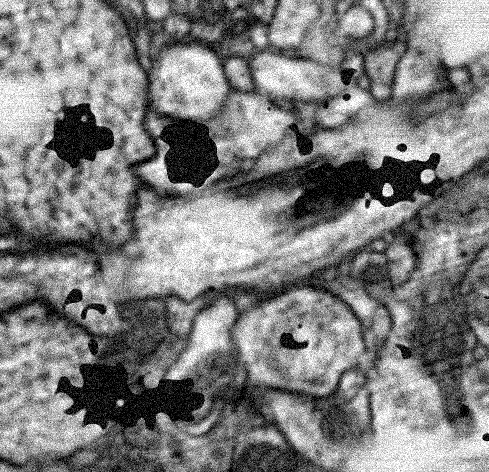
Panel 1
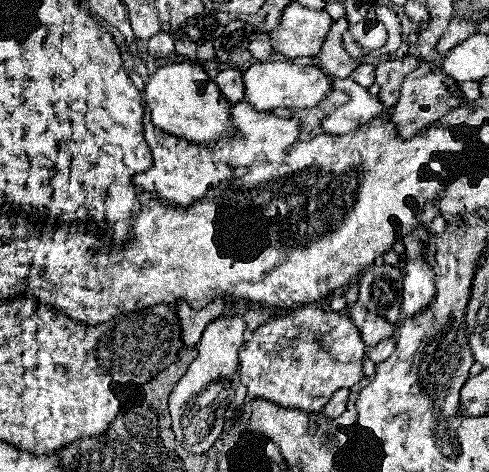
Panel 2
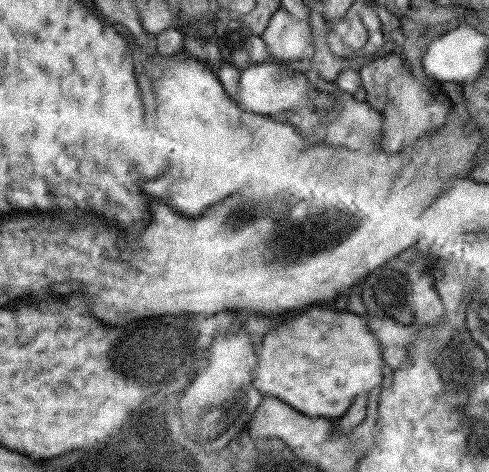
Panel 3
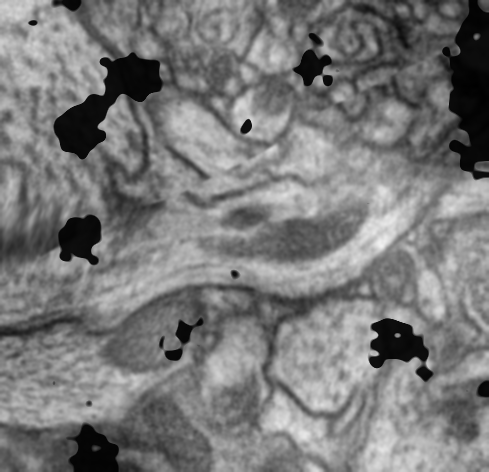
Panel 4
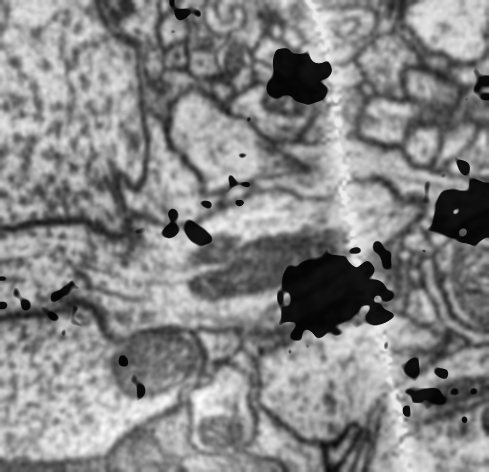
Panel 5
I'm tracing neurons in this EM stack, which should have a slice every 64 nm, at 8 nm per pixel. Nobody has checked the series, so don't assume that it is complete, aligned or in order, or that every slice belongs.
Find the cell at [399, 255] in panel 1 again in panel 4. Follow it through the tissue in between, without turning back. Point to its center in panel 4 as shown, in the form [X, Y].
[431, 297]

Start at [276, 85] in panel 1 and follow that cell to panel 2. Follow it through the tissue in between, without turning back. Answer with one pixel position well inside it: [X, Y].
[273, 85]

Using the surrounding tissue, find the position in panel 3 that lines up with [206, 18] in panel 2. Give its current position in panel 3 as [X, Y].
[211, 13]

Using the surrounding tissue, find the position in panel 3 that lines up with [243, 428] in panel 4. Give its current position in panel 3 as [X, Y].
[232, 437]

